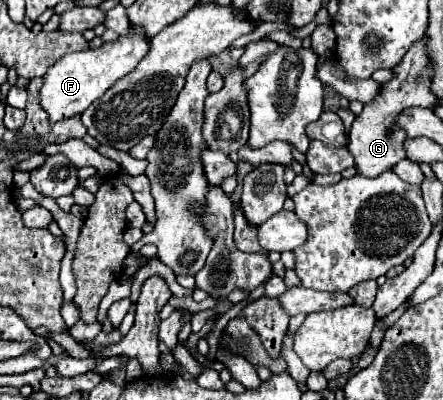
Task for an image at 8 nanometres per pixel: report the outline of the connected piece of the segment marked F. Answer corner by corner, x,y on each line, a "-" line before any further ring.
130,26
130,30
114,42
104,42
100,48
72,52
62,56
46,74
44,86
40,88
42,108
48,112
50,120
62,120
74,114
82,114
94,100
98,100
116,80
124,78
138,66
138,62
146,56
150,46
150,36
142,30
142,26

